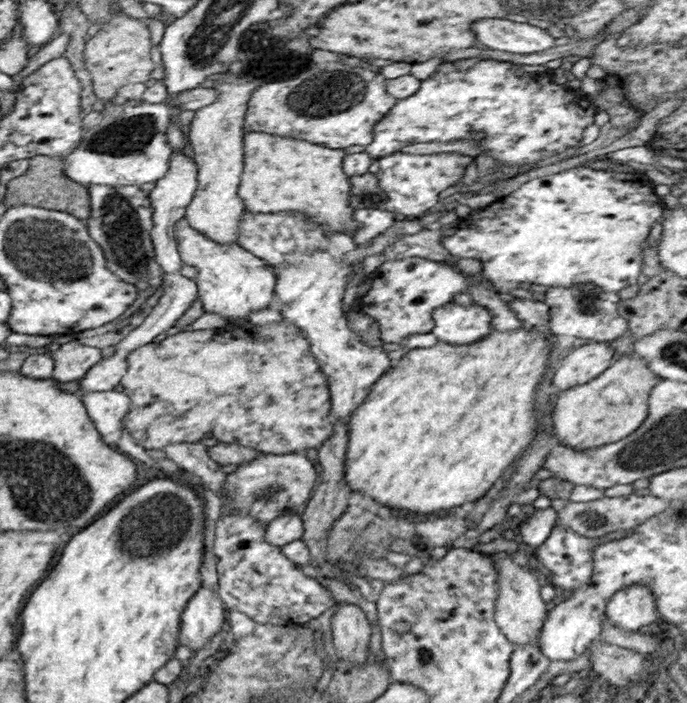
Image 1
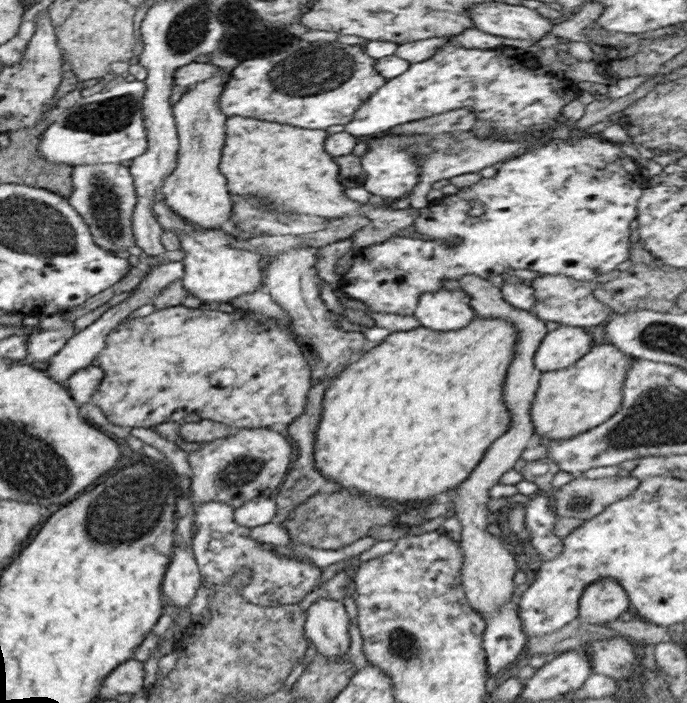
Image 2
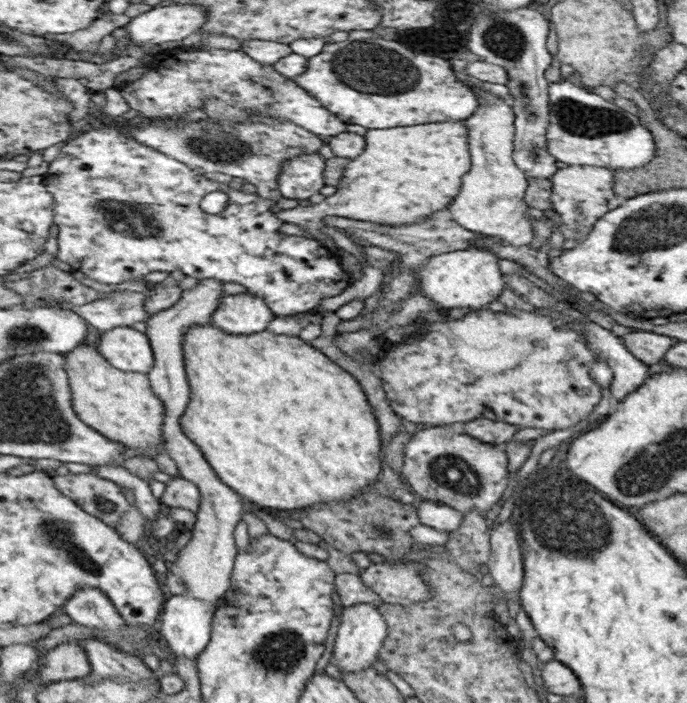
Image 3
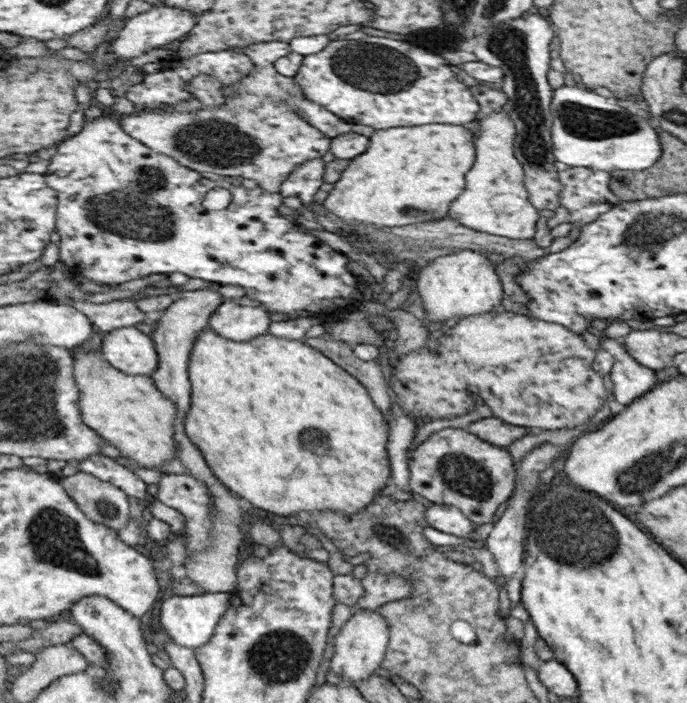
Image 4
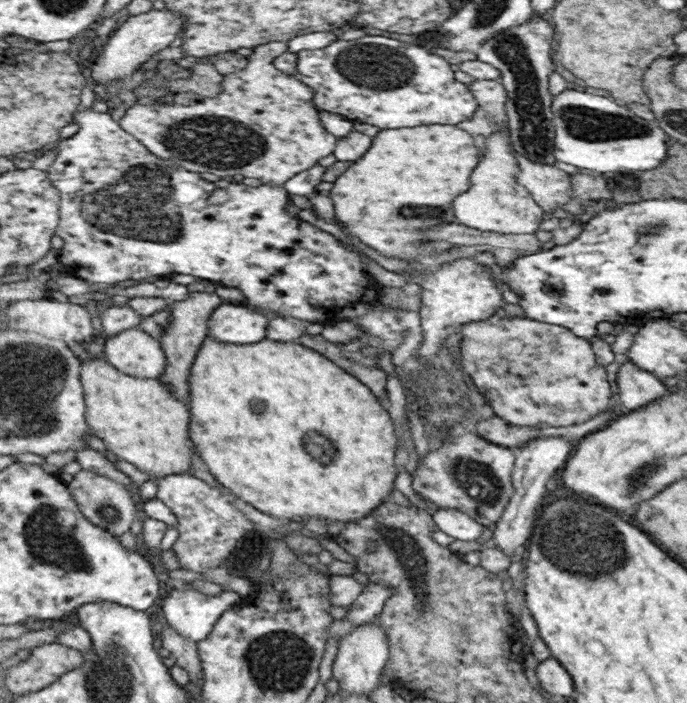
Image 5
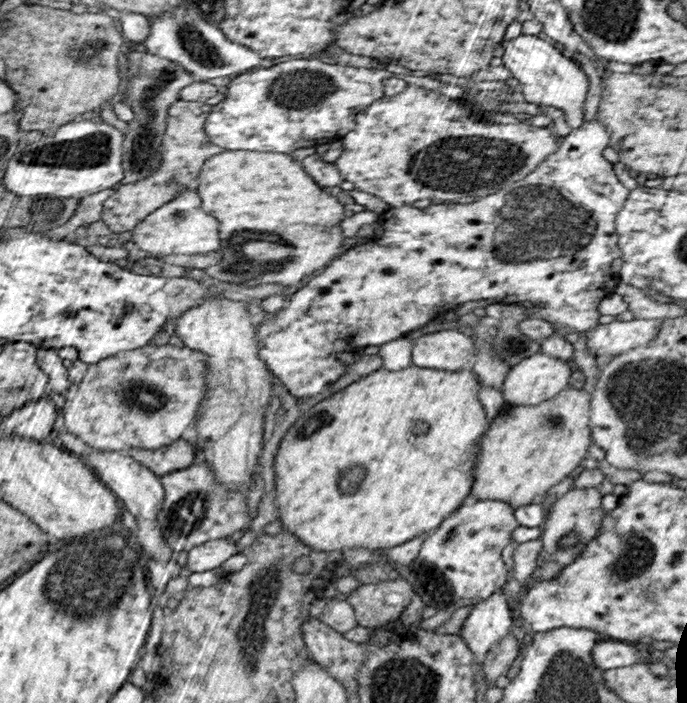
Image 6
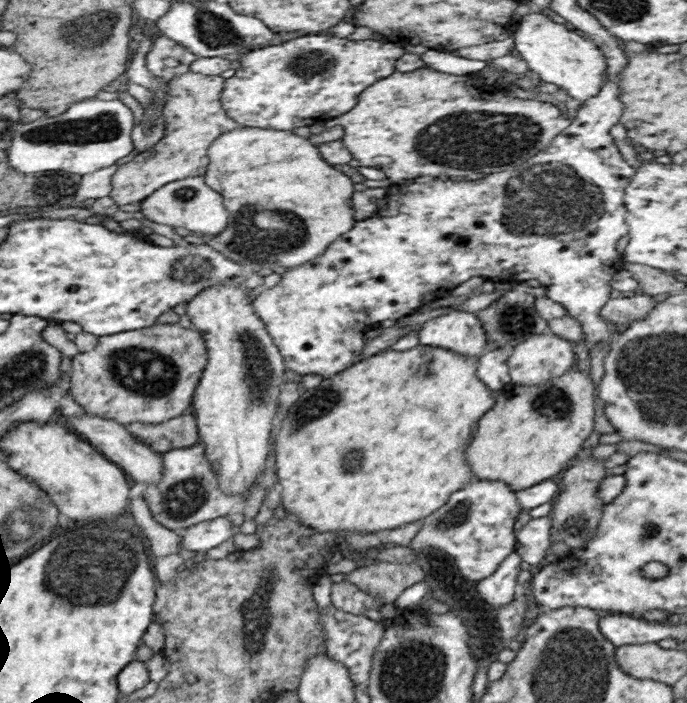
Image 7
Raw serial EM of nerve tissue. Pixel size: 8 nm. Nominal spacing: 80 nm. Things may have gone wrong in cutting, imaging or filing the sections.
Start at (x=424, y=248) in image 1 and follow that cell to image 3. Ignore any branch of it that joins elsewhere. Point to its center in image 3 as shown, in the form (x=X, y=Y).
(x=404, y=175)

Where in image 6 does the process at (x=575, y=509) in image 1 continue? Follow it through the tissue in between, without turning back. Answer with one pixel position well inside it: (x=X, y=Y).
(x=575, y=519)

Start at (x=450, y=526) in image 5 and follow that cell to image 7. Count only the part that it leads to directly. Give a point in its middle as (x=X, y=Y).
(x=201, y=538)

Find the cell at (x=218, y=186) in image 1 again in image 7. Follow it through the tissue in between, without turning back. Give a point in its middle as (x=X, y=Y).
(x=190, y=204)

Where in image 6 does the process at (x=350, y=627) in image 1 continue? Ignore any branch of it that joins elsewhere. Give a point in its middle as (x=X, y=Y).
(x=320, y=701)

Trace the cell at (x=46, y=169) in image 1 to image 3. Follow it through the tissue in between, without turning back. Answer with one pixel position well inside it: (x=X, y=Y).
(x=674, y=167)

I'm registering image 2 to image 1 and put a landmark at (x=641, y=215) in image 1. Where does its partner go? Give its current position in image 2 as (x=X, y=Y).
(x=625, y=199)

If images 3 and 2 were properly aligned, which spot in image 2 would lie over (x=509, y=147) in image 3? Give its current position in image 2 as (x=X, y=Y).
(x=177, y=147)

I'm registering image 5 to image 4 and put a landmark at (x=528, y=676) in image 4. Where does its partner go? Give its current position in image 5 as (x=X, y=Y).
(x=528, y=676)

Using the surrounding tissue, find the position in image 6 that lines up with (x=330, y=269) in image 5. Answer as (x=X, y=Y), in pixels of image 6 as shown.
(x=347, y=293)

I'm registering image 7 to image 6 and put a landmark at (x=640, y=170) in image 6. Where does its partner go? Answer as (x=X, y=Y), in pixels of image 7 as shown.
(x=650, y=148)

